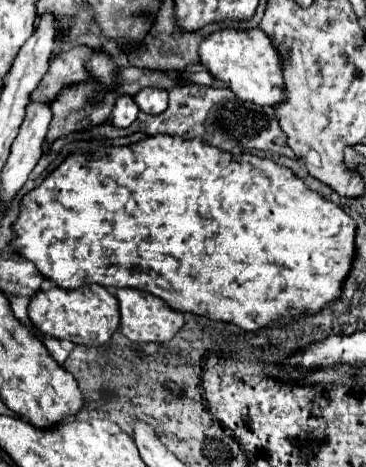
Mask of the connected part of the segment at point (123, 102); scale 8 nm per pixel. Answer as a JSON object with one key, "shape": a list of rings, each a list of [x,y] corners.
{"shape":[[[122,95],[116,105],[114,105],[114,111],[112,111],[112,125],[114,127],[120,127],[120,129],[126,129],[130,127],[136,117],[138,117],[138,105],[134,103],[134,99],[130,95]]]}

